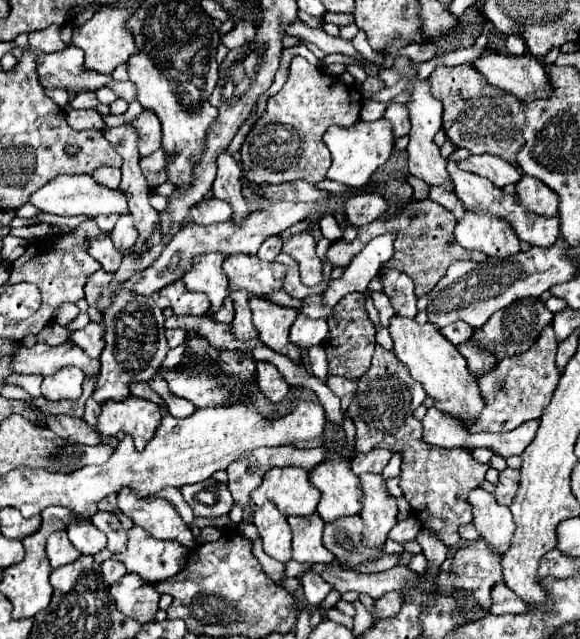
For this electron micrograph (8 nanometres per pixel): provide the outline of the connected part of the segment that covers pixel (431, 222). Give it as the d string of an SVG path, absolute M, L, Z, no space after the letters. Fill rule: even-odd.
M411 200L401 210L391 214L389 218L375 220L367 226L361 226L359 234L353 242L345 242L345 240L333 242L331 248L327 250L327 258L331 260L333 268L335 266L345 268L353 260L353 256L367 246L367 242L371 238L391 232L391 234L395 234L395 254L389 262L385 262L385 268L391 266L391 268L407 274L415 282L415 294L423 296L423 294L429 294L429 290L433 290L433 286L443 278L443 274L451 262L455 262L455 260L483 262L485 260L485 254L469 252L463 246L459 246L457 240L453 238L453 230L455 230L455 218L443 206L439 206L431 200Z

